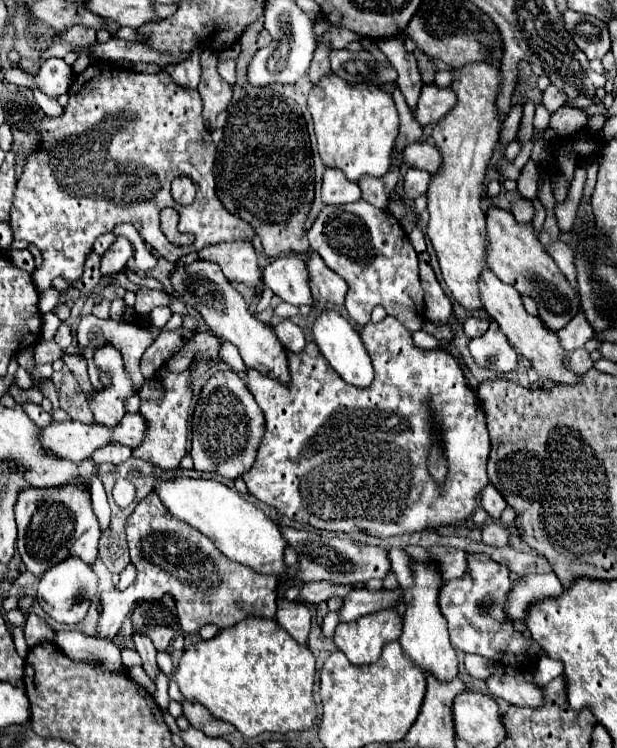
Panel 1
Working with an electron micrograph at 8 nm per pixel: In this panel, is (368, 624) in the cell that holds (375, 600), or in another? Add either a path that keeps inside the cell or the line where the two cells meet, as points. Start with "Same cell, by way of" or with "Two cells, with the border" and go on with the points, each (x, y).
Two cells, with the border (332, 640), (334, 639), (337, 625), (354, 621), (361, 617), (361, 615), (395, 608)

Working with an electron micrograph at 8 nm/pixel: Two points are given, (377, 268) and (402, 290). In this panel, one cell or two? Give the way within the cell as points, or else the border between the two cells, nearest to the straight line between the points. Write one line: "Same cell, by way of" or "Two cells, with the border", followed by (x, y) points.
Same cell, by way of (396, 290)

